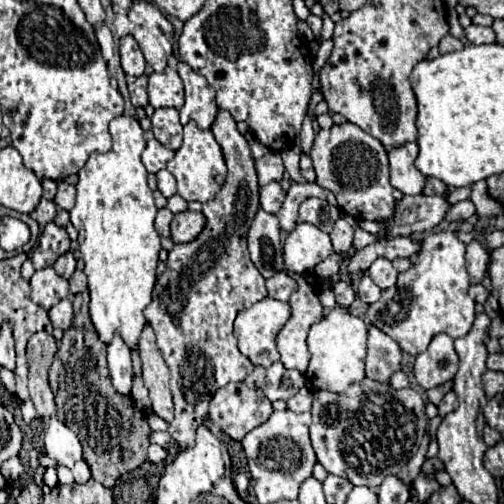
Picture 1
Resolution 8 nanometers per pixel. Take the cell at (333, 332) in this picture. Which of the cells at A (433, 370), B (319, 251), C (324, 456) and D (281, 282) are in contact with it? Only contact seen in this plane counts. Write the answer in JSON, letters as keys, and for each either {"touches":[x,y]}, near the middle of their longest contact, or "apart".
{"A":"apart","B":"apart","C":{"touches":[338,392]},"D":"apart"}

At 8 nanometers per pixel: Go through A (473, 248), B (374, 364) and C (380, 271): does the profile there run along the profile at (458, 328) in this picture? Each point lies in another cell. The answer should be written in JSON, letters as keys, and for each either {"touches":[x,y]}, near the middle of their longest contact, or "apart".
{"A":{"touches":[466,265]},"B":{"touches":[388,335]},"C":{"touches":[394,283]}}

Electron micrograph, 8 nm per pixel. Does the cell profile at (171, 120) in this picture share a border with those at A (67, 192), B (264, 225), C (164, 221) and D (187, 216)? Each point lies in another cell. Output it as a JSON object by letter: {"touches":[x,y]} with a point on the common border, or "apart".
{"A":"apart","B":"apart","C":"apart","D":"apart"}

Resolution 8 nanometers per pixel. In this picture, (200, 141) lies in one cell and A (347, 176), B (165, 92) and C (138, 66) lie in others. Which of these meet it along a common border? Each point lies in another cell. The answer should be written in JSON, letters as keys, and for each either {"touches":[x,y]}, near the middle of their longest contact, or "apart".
{"A":"apart","B":"apart","C":"apart"}

